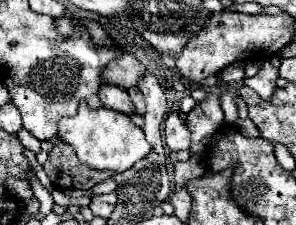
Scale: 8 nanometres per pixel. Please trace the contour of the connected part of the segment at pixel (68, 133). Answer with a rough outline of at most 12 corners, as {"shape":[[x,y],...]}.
{"shape":[[80,104],[60,136],[94,170],[128,170],[150,152],[130,116]]}

